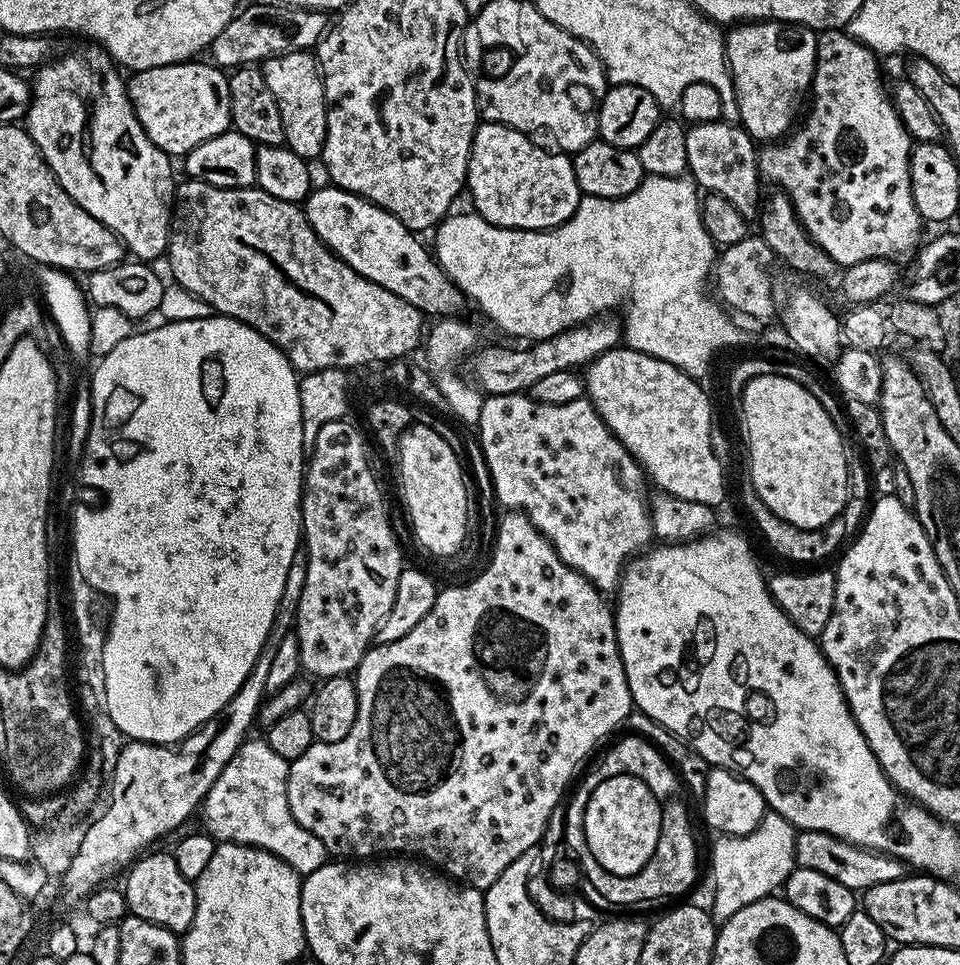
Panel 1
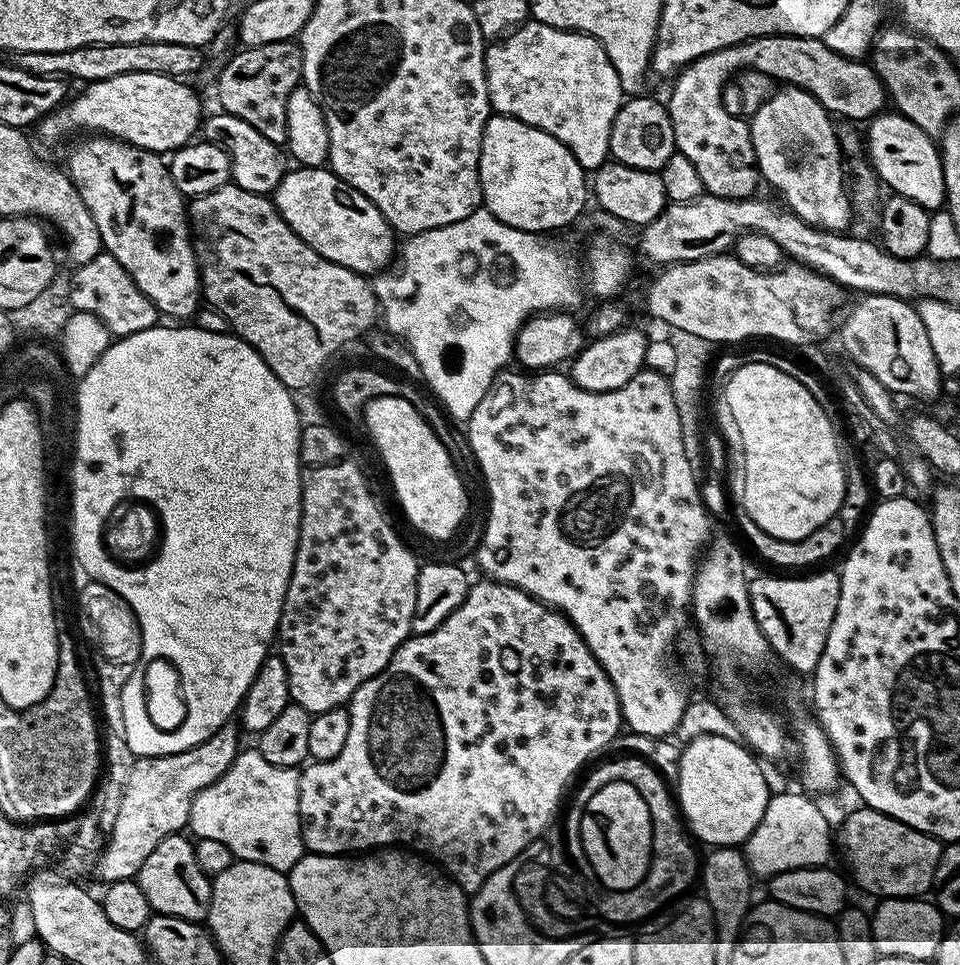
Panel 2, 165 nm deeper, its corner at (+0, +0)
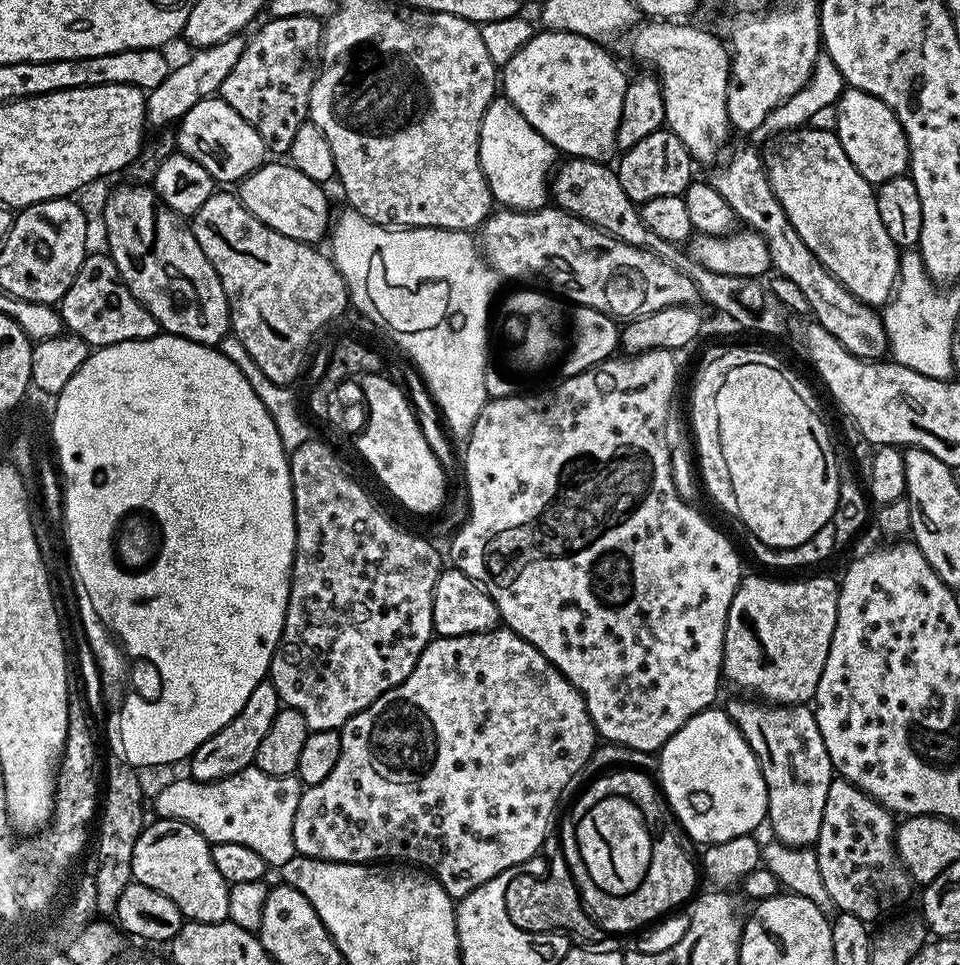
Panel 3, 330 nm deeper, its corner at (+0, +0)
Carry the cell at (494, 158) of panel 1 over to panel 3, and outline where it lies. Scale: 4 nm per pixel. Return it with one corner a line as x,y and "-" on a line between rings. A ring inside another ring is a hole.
509,100
490,102
480,127
480,165
497,205
513,212
537,212
545,207
550,200
550,177
557,164
556,147
542,138

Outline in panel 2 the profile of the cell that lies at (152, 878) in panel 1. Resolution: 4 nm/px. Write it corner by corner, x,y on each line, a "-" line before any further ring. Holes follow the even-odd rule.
187,835
162,838
162,842
154,846
150,858
142,862
140,872
134,879
142,894
146,894
146,902
150,902
153,913
183,920
207,921
212,901
212,881
198,866
193,841

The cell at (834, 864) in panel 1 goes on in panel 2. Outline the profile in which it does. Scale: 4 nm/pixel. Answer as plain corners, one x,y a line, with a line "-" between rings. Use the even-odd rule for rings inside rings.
856,806
856,809
845,818
838,828
838,848
844,851
844,860
856,879
856,884
864,892
875,898
885,897
923,897
932,886
936,877
936,867
942,851
941,841
927,836
922,830
914,830
914,826
906,826
906,822
898,822
898,818
890,818
890,814
882,814
873,808

